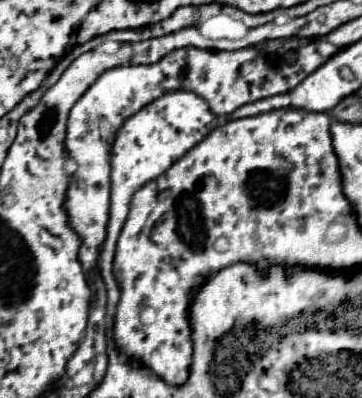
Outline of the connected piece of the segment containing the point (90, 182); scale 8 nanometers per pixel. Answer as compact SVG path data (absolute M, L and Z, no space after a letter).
M267 40L263 46L249 46L235 52L209 52L199 48L179 48L167 54L157 64L147 66L119 66L105 70L95 84L77 100L69 114L67 122L67 152L79 164L73 174L71 188L67 194L67 214L73 230L81 236L83 246L79 250L79 262L87 274L89 284L95 282L95 294L89 310L89 324L83 342L75 350L73 358L67 364L67 374L73 370L81 370L85 364L95 360L95 382L101 382L107 370L107 354L105 354L105 288L103 280L97 272L97 256L99 248L107 236L109 222L109 150L115 140L115 132L121 124L145 108L149 102L157 100L165 92L171 90L189 90L201 96L213 114L225 116L237 110L243 104L269 98L275 94L289 92L299 84L299 80L307 78L313 70L323 64L323 58L317 54L317 46L313 40Z

